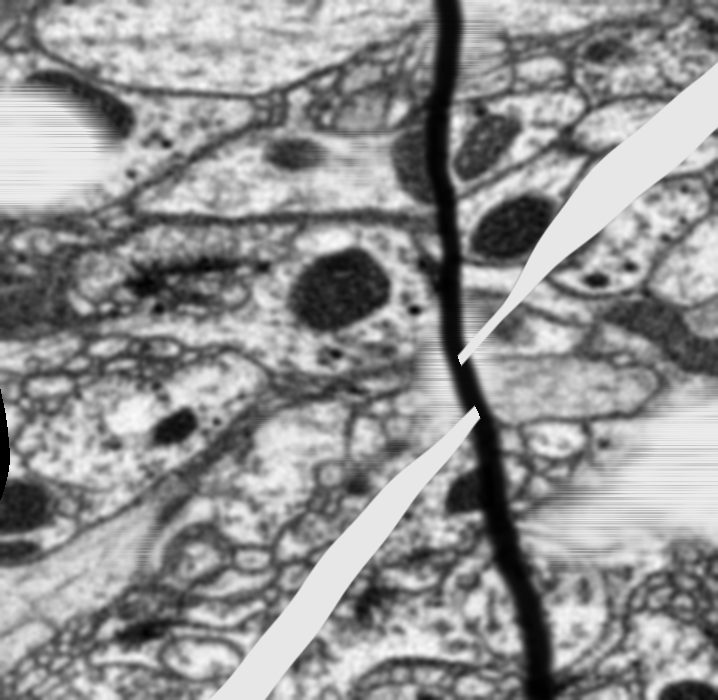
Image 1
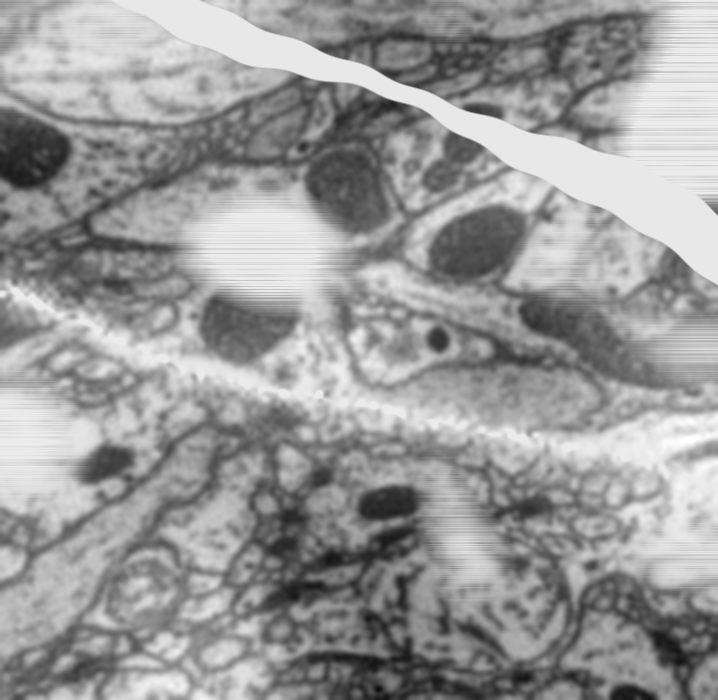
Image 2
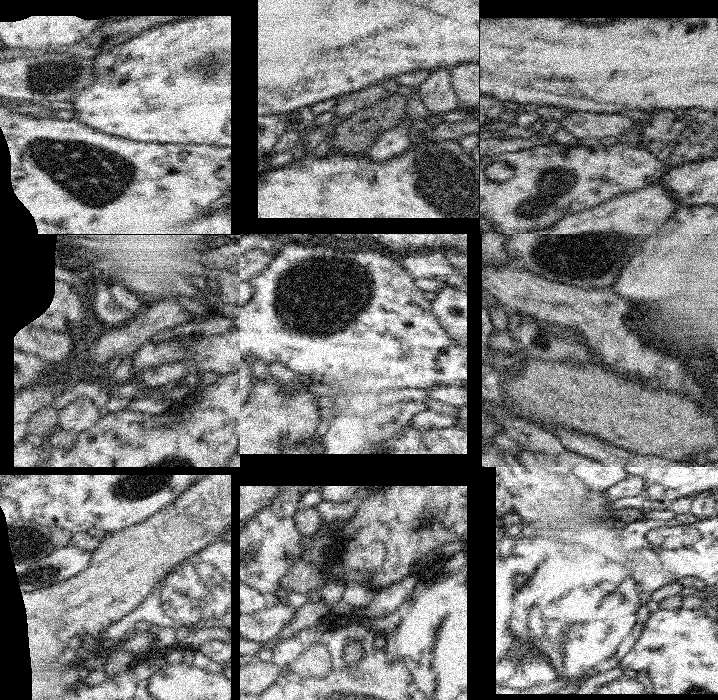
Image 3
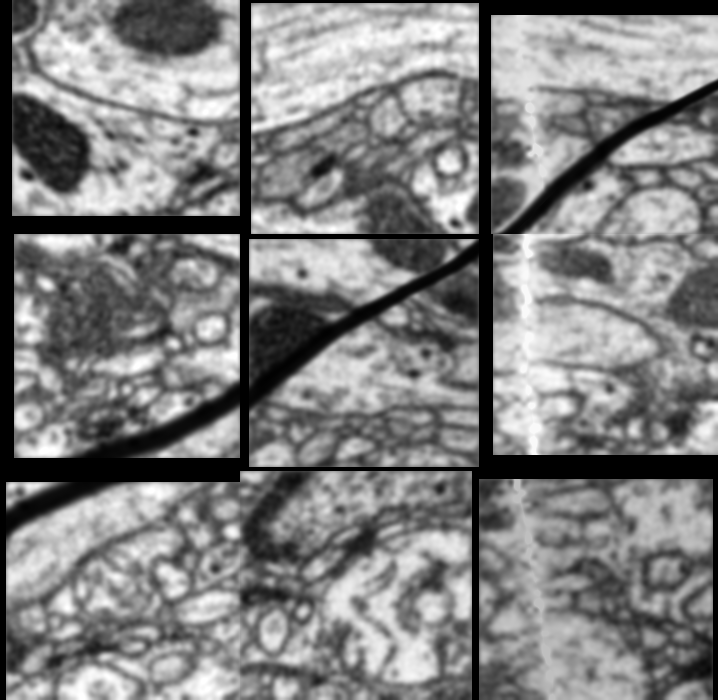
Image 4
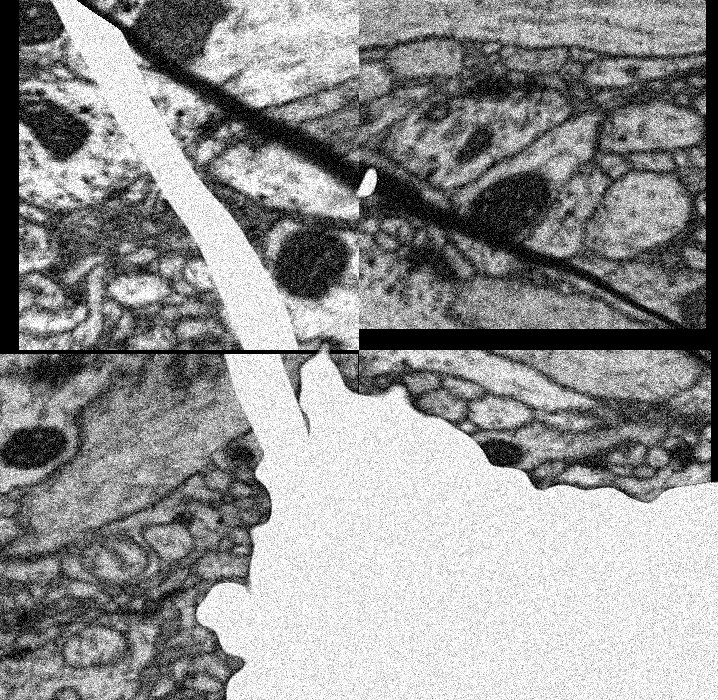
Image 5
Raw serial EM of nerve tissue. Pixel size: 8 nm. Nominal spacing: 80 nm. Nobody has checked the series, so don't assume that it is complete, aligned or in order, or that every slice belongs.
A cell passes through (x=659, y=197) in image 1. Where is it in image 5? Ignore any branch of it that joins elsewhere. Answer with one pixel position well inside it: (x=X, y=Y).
(x=562, y=235)

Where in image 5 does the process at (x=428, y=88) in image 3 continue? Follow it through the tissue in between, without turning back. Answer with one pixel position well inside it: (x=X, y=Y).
(x=365, y=82)

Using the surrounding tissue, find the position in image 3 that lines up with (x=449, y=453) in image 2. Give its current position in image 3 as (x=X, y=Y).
(x=526, y=453)

